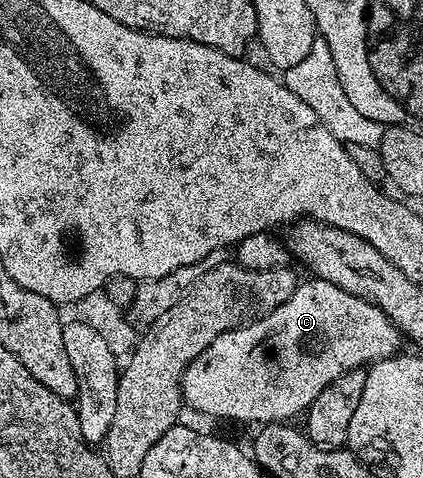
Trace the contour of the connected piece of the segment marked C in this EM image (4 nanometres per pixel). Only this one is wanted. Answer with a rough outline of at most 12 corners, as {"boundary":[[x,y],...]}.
{"boundary":[[323,278],[216,336],[182,401],[282,424],[393,358],[375,302]]}

